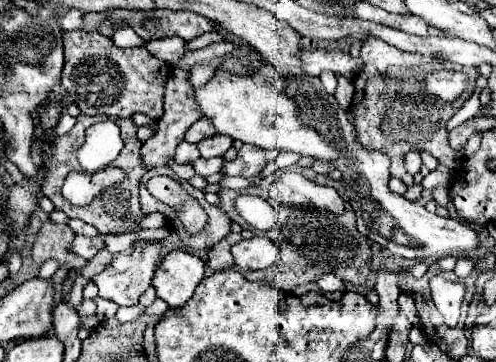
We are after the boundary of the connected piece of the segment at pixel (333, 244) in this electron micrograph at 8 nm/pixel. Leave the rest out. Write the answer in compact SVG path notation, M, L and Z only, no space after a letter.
M268 180L262 182L260 188L252 188L252 186L244 188L244 190L222 188L218 192L218 196L220 196L218 206L228 214L228 218L232 222L238 222L242 228L248 228L248 224L234 210L234 198L240 194L262 196L278 212L278 224L272 230L266 230L266 232L256 230L256 228L250 228L250 230L256 236L270 238L278 246L280 258L276 260L276 264L272 264L266 270L246 272L244 276L248 280L268 282L284 292L292 292L296 286L306 284L306 282L316 282L320 278L320 274L324 274L324 272L336 272L336 274L340 274L340 278L344 282L354 284L354 286L360 286L366 282L366 276L370 272L370 246L368 246L366 238L356 230L352 208L346 208L346 212L342 216L334 216L328 212L310 212L310 210L300 210L300 208L284 208L268 196Z

